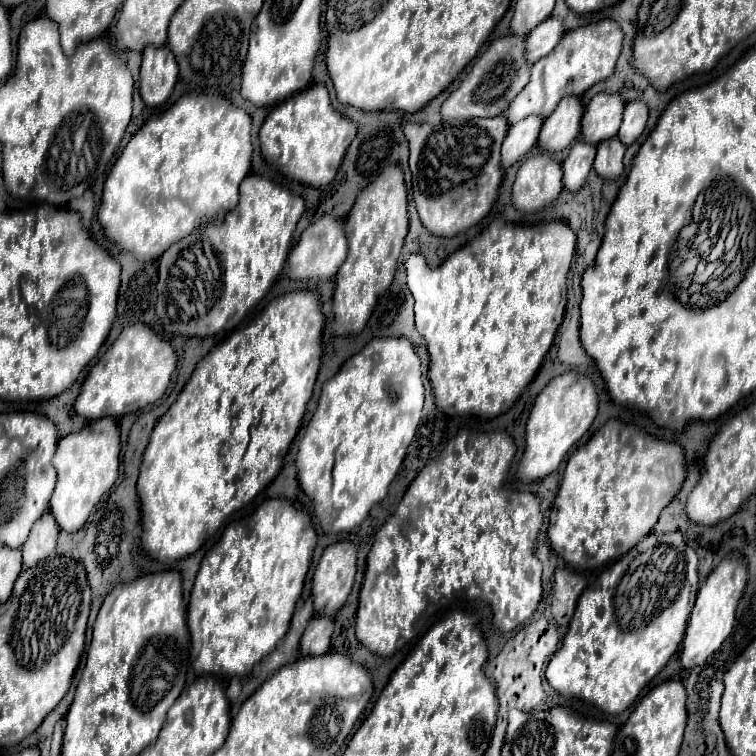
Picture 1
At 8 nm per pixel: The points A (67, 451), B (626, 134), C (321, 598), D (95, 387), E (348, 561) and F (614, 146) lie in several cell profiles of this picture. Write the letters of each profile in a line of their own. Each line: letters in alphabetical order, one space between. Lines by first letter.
A
B
C E
D
F

